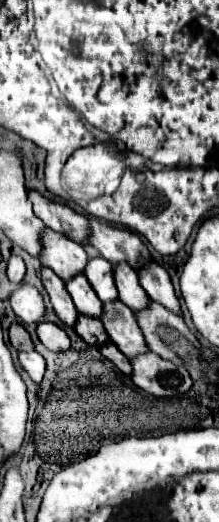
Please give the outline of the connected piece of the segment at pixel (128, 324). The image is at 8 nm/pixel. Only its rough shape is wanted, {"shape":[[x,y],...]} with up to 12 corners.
{"shape":[[133,311],[101,315],[109,339],[127,357],[147,351]]}

